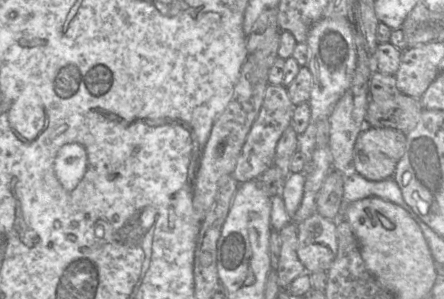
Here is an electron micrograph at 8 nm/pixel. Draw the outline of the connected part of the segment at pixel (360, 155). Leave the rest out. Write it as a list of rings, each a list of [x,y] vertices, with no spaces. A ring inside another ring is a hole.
[[[365,126],[354,145],[352,171],[369,181],[392,178],[405,144],[406,135],[399,130]]]

